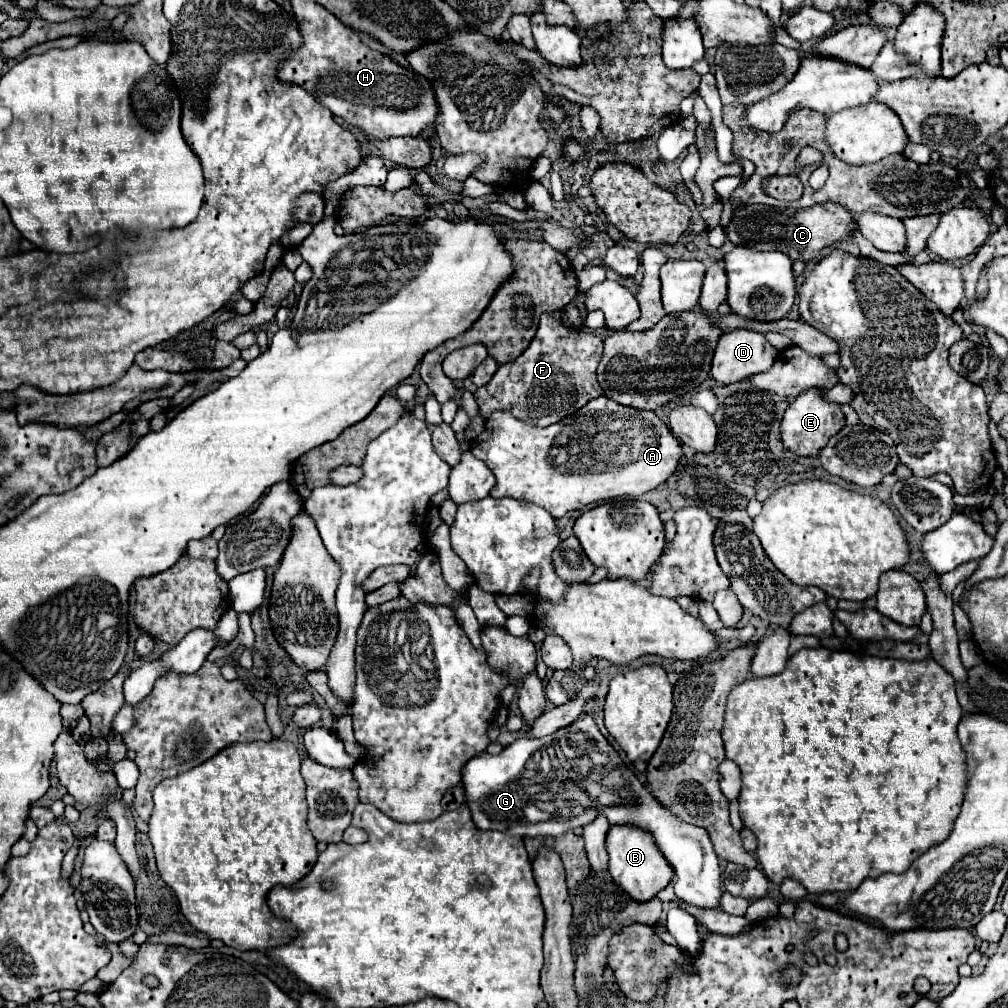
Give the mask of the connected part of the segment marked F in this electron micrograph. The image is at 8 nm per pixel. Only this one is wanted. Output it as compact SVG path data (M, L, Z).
M562 312L544 314L536 334L538 336L514 362L502 364L492 380L474 394L482 418L490 418L496 410L508 410L518 420L536 426L550 426L602 394L596 380L596 368L604 348L600 336L582 328L566 328L562 324Z

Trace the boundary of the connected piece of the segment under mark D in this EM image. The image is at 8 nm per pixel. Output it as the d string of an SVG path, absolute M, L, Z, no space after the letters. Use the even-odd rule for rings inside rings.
M732 330L724 332L718 340L718 348L714 350L714 360L712 360L712 378L720 384L732 384L738 380L746 380L754 374L770 370L778 356L778 350L772 348L772 344L758 332L754 330Z

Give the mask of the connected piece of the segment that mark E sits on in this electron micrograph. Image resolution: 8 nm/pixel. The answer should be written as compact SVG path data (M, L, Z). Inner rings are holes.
M810 390L796 396L794 402L788 406L780 426L780 436L782 436L784 448L794 452L796 456L818 456L826 440L838 434L840 428L844 428L844 414L840 410L840 404L826 402L822 398L822 390Z

